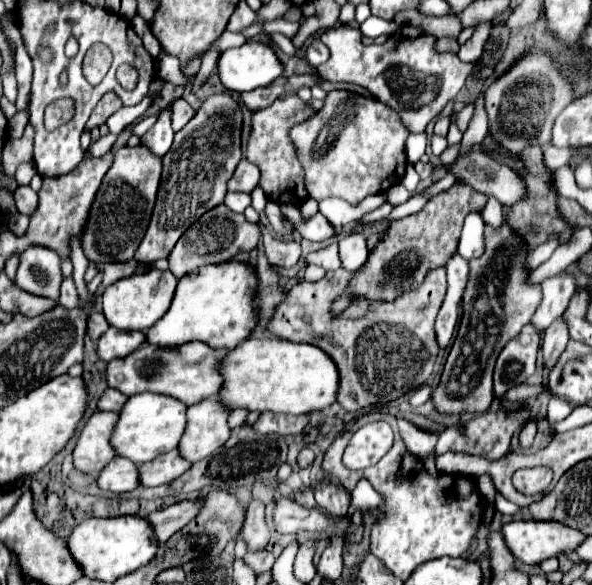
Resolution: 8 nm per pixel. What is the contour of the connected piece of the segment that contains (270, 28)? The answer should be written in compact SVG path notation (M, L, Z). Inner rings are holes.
M277 18L273 22L267 22L263 26L263 30L265 32L281 32L281 34L287 34L289 38L293 38L297 34L297 30L299 30L299 24L297 22L289 22L285 18Z

